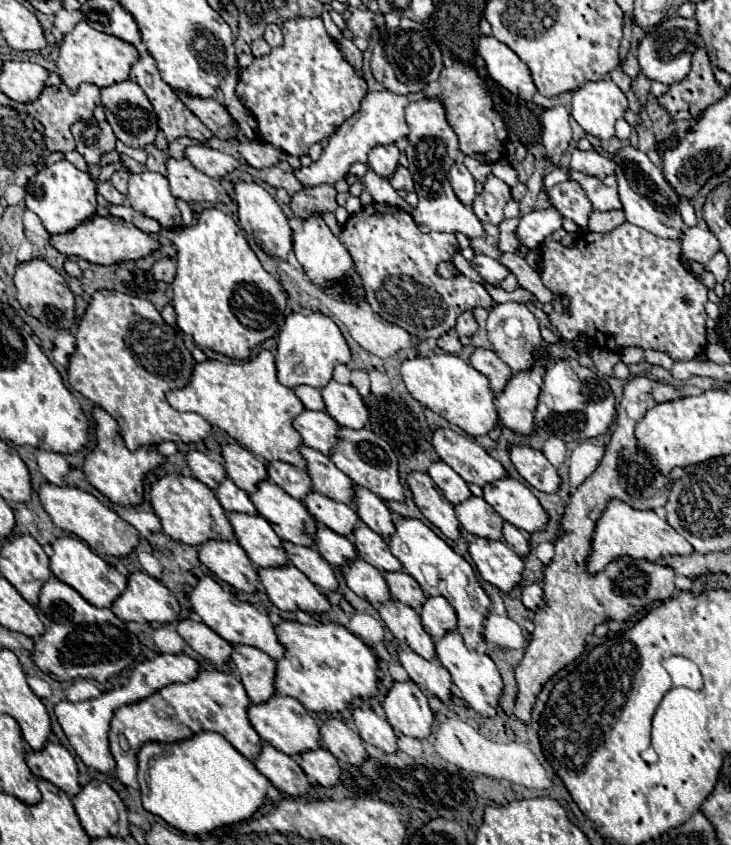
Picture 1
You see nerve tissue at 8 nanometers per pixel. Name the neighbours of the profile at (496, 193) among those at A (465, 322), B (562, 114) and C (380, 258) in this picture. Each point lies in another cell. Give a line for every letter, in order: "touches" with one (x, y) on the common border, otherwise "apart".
A: apart
B: apart
C: apart

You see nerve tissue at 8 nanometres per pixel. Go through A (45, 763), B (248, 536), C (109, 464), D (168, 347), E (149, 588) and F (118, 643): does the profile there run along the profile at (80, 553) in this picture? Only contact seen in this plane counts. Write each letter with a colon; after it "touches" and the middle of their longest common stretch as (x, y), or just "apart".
A: apart
B: apart
C: apart
D: apart
E: touches (121, 594)
F: touches (79, 594)

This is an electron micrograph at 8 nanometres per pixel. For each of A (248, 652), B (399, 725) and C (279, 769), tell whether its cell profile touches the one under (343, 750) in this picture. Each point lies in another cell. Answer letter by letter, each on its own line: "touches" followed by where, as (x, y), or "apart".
A: apart
B: apart
C: apart

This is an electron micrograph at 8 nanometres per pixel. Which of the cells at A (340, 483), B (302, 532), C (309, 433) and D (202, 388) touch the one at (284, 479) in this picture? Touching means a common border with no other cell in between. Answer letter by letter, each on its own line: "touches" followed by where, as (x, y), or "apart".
A: touches (310, 478)
B: touches (285, 490)
C: apart
D: touches (288, 463)

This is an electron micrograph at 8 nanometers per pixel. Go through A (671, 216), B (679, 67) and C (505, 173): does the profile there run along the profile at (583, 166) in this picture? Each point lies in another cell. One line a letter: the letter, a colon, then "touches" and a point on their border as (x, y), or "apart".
A: touches (614, 162)
B: apart
C: apart

